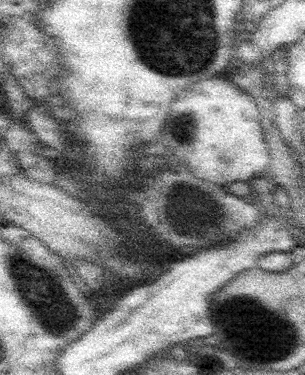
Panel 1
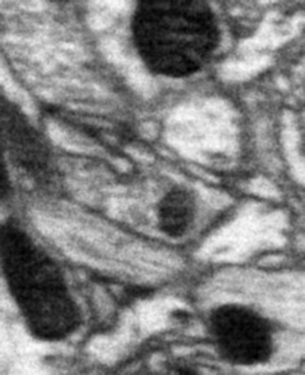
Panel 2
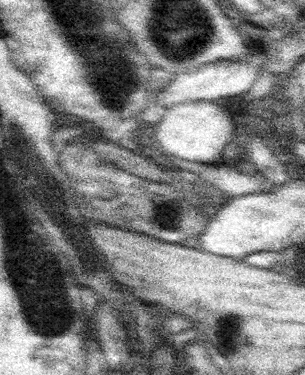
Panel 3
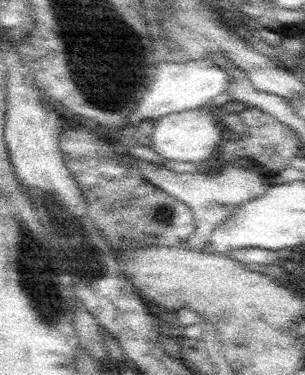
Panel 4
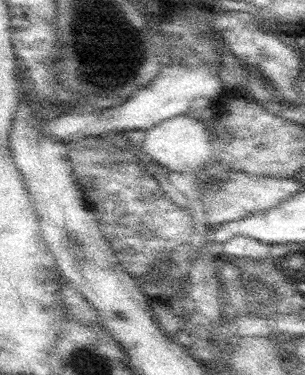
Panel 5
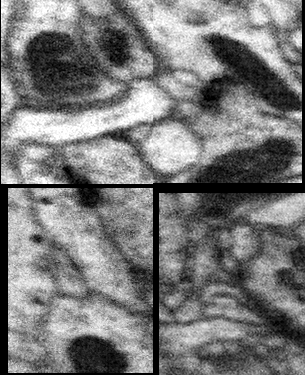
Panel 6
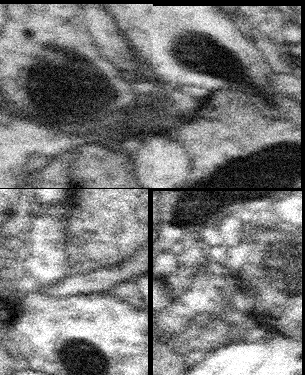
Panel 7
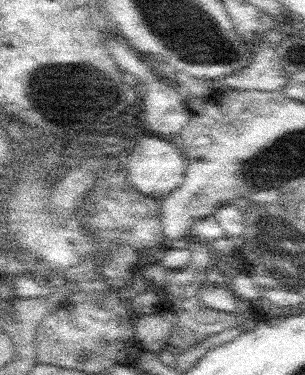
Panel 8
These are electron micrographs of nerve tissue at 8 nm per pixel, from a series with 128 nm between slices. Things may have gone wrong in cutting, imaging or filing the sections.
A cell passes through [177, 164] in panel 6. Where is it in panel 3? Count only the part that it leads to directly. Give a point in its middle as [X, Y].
[197, 132]

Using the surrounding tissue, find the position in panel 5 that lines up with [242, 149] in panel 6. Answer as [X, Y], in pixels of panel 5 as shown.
[246, 154]

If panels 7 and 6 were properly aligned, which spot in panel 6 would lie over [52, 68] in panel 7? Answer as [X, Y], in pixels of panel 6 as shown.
[53, 60]

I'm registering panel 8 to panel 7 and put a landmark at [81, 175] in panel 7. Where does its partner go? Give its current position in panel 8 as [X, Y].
[81, 171]

